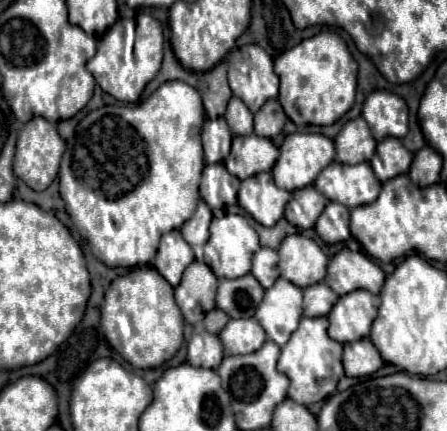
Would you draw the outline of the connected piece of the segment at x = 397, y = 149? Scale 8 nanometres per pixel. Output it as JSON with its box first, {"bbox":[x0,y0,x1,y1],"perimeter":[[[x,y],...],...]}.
{"bbox":[370,137,413,181],"perimeter":[[[387,137],[377,145],[377,151],[370,160],[370,165],[379,181],[387,181],[401,173],[407,173],[411,159],[413,153],[407,151],[399,139]]]}

